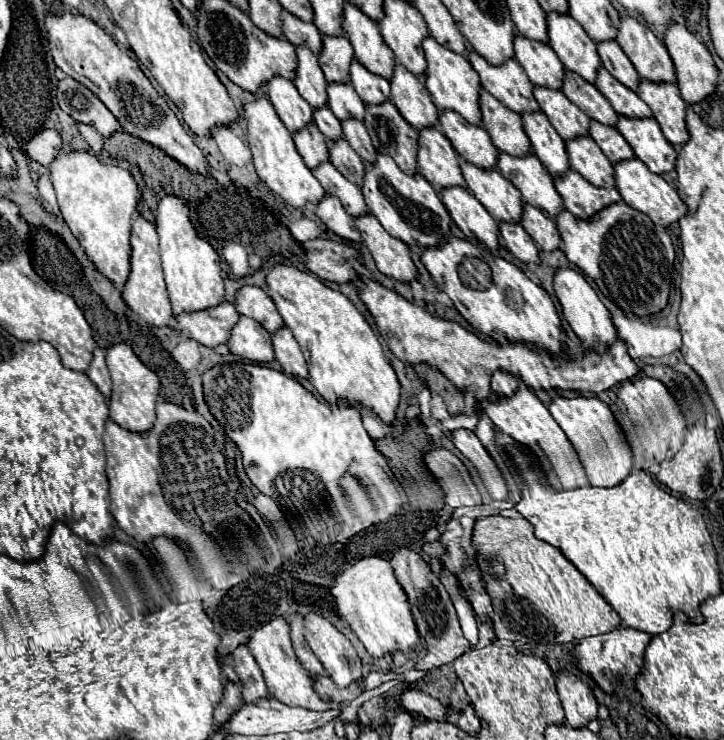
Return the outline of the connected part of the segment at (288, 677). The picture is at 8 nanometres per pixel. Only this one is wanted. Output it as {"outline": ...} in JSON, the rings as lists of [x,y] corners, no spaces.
{"outline":[[[276,617],[264,627],[260,627],[248,641],[248,647],[256,659],[256,663],[262,669],[264,681],[268,685],[268,691],[282,703],[288,703],[290,706],[306,707],[314,711],[325,711],[328,709],[337,709],[341,704],[325,703],[316,695],[314,691],[314,681],[310,681],[306,669],[300,665],[298,657],[292,651],[290,645],[290,625],[284,621],[284,617]]]}

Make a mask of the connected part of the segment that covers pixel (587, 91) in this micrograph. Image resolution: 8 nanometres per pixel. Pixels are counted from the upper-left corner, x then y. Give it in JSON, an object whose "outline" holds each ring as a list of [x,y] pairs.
{"outline":[[[566,71],[562,93],[574,105],[578,105],[590,119],[594,119],[602,125],[616,127],[618,115],[612,109],[612,105],[606,101],[606,97],[592,83],[586,83],[580,75],[574,75],[572,71]]]}

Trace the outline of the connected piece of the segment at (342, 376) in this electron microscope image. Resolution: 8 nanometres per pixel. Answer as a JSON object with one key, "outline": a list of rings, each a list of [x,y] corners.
{"outline":[[[274,265],[268,273],[268,295],[276,303],[286,327],[302,345],[310,377],[308,381],[328,401],[356,401],[376,413],[386,425],[396,419],[400,403],[400,383],[372,327],[340,291],[326,287],[318,277],[292,265]]]}

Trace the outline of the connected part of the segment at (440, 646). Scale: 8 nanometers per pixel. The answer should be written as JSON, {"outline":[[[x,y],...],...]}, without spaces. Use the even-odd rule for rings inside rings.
{"outline":[[[406,547],[396,551],[394,557],[390,559],[390,563],[394,567],[394,573],[396,573],[400,585],[404,587],[404,591],[408,595],[408,601],[412,605],[412,615],[414,615],[414,621],[418,625],[418,631],[420,631],[420,635],[424,637],[424,641],[428,645],[426,657],[416,663],[416,669],[442,667],[446,663],[452,663],[460,655],[464,655],[470,649],[470,643],[462,635],[458,615],[456,615],[456,609],[454,609],[452,601],[450,601],[448,591],[442,587],[438,577],[430,571],[430,565],[416,551],[406,549]]]}

